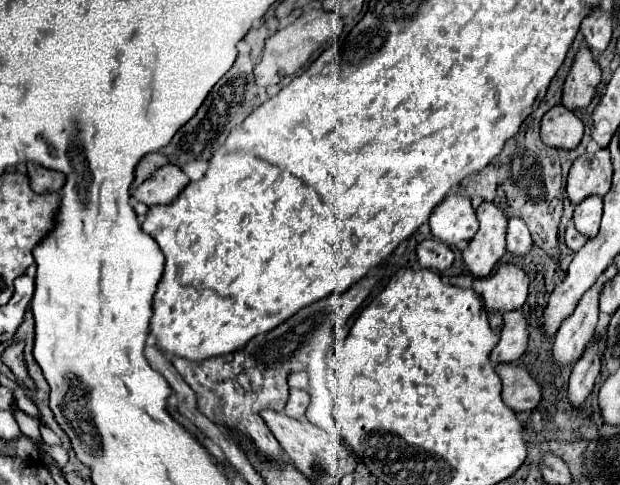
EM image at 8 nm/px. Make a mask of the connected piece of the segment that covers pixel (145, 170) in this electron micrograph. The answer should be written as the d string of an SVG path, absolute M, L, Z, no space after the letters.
M148 153L140 159L140 163L136 165L136 173L134 173L134 181L132 181L132 187L138 187L142 181L146 181L158 167L166 165L168 163L168 157L162 155L162 153Z

